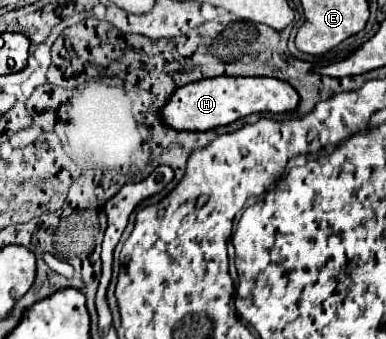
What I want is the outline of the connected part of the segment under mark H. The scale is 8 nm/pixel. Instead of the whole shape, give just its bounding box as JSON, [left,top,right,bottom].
[162,77,300,131]

